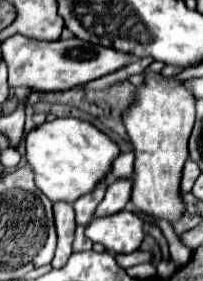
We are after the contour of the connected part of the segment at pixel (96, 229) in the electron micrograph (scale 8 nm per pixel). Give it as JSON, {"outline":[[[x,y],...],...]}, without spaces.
{"outline":[[[124,209],[108,217],[94,217],[86,225],[86,235],[112,253],[132,253],[144,239],[144,221],[136,213]]]}

